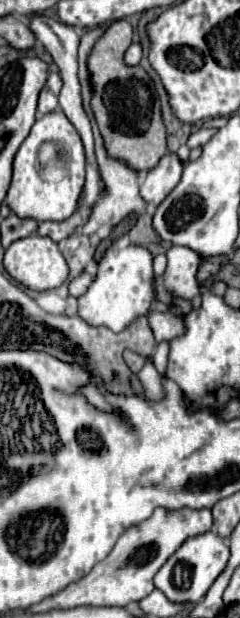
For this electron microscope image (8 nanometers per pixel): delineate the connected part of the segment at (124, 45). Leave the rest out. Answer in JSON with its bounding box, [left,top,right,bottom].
[88,21,166,171]

